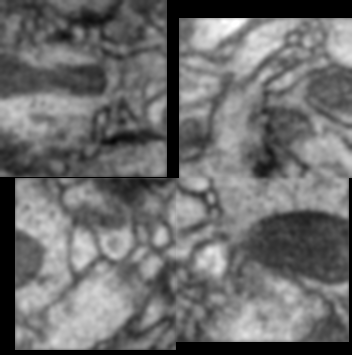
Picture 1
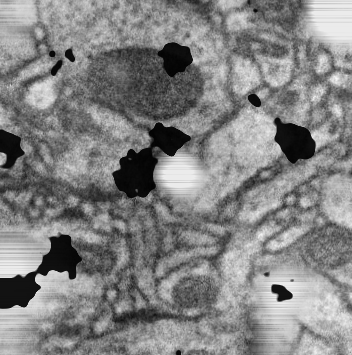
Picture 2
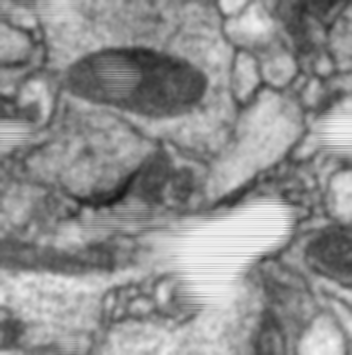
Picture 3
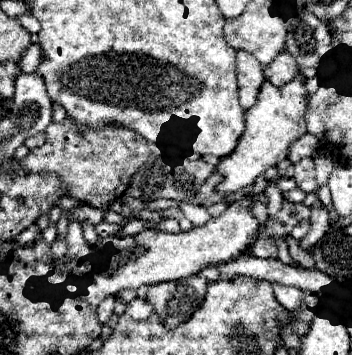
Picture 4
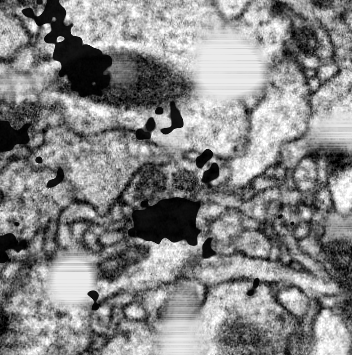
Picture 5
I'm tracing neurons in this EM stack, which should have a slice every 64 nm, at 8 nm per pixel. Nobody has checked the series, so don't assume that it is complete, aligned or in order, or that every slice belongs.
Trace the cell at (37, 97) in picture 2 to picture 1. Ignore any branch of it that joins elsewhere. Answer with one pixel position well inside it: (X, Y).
(211, 263)

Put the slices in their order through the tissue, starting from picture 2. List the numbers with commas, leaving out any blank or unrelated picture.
2, 1, 3, 4, 5

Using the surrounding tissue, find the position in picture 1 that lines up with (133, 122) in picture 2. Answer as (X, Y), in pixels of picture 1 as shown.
(306, 286)

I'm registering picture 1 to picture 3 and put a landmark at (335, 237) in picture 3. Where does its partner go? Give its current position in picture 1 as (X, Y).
(337, 77)

